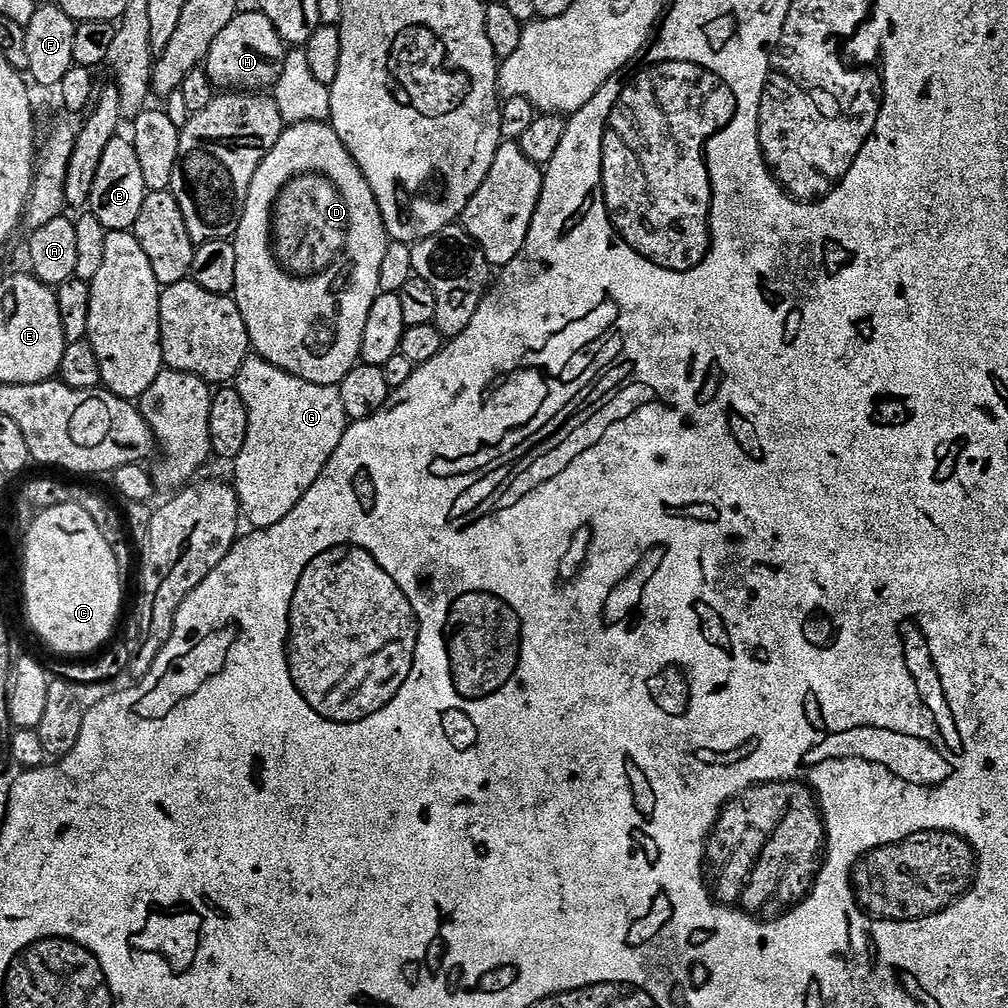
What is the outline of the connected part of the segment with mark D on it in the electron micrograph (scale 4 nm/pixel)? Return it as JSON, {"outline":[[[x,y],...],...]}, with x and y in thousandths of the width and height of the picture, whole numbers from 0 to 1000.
{"outline":[[[300,121],[283,126],[276,137],[272,149],[264,153],[262,160],[252,173],[252,181],[248,181],[248,188],[244,196],[242,211],[232,235],[236,252],[236,272],[232,297],[240,315],[244,319],[246,339],[249,348],[268,359],[273,365],[287,369],[292,375],[300,375],[304,379],[312,379],[315,383],[336,383],[347,371],[347,367],[358,360],[359,327],[363,327],[363,314],[367,313],[367,304],[371,304],[373,295],[377,293],[375,268],[379,268],[379,256],[383,252],[383,244],[387,235],[379,212],[375,208],[375,200],[351,157],[347,157],[347,149],[339,145],[339,137],[330,129],[328,122]]]}

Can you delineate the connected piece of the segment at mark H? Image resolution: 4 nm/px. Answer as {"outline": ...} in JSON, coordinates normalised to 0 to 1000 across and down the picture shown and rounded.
{"outline":[[[239,11],[228,22],[228,26],[224,26],[224,30],[212,38],[212,46],[208,46],[204,61],[204,70],[215,88],[230,93],[262,93],[273,88],[285,64],[286,53],[282,39],[262,12]]]}

